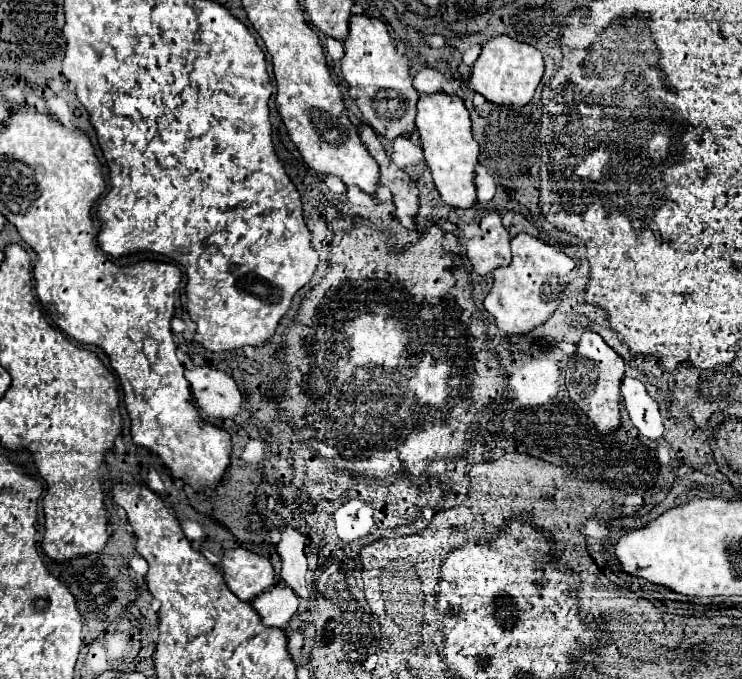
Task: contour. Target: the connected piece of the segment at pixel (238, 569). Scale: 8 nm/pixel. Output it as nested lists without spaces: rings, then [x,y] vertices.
[[[242,547],[224,553],[222,569],[228,589],[242,601],[252,601],[276,583],[270,559]]]

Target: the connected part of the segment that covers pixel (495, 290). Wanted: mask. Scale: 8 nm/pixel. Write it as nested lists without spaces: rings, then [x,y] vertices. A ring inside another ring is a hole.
[[[518,233],[512,239],[512,261],[506,267],[494,269],[492,289],[484,297],[484,309],[496,319],[496,325],[506,333],[528,333],[536,325],[544,323],[558,305],[558,297],[570,281],[574,261],[542,243],[540,239]]]

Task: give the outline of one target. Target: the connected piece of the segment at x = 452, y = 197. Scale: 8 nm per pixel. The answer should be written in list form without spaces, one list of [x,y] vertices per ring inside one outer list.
[[[422,93],[418,101],[416,129],[424,149],[426,165],[432,171],[436,189],[440,191],[444,203],[452,207],[472,207],[476,201],[474,187],[474,167],[478,163],[478,143],[472,137],[470,117],[464,107],[464,101],[458,95],[450,93]]]

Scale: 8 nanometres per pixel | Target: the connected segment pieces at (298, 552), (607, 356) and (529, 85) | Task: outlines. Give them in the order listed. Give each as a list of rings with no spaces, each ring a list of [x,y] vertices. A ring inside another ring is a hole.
[[[286,527],[282,531],[282,537],[278,541],[278,553],[282,557],[282,573],[280,577],[284,583],[294,589],[294,593],[302,599],[310,599],[308,589],[306,589],[306,555],[304,555],[304,537],[296,533],[296,529]]]
[[[584,331],[576,353],[566,365],[566,387],[570,399],[590,417],[600,433],[610,433],[620,427],[620,381],[624,375],[622,357],[604,343],[596,331]]]
[[[498,35],[490,37],[484,43],[480,57],[472,65],[470,87],[476,93],[484,95],[488,101],[498,105],[526,105],[534,97],[542,73],[544,73],[544,57],[536,47],[520,43],[508,35]]]

